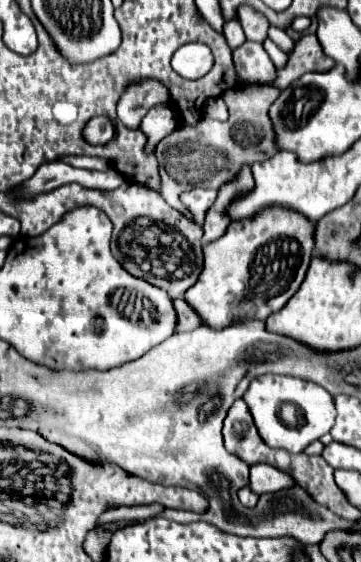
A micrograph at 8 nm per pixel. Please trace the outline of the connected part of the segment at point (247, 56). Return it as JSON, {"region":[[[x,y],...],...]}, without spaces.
{"region":[[[245,41],[233,51],[233,63],[239,75],[239,87],[273,85],[275,81],[277,69],[261,43]]]}

